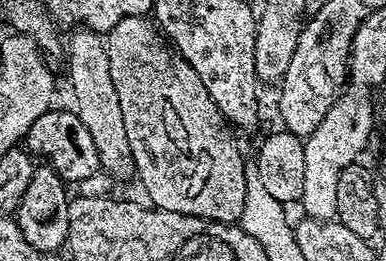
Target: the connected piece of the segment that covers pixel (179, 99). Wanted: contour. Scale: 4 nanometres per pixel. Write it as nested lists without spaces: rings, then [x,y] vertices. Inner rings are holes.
[[[129,16],[121,20],[121,24],[107,31],[105,45],[113,88],[117,88],[117,100],[121,100],[121,116],[125,116],[125,132],[129,136],[135,171],[151,197],[150,205],[160,210],[207,218],[210,222],[238,223],[243,216],[247,192],[243,154],[231,135],[232,127],[217,104],[213,104],[209,92],[205,92],[201,76],[197,76],[190,64],[168,45],[147,16]]]

